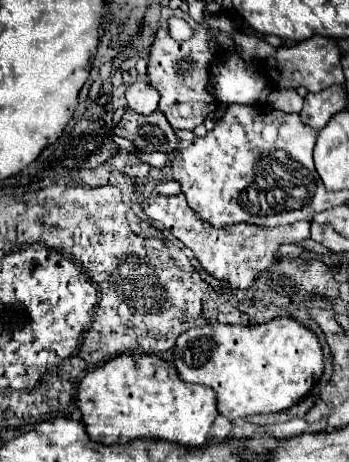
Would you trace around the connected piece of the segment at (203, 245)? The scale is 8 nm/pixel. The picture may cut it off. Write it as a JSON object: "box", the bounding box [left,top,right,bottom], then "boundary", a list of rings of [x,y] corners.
{"box":[142,193,310,289],"boundary":[[[182,193],[172,195],[172,197],[152,195],[142,203],[142,211],[146,213],[148,219],[160,221],[168,233],[172,233],[188,249],[192,249],[194,257],[198,259],[198,263],[208,275],[228,283],[234,289],[248,289],[254,285],[260,273],[270,271],[272,265],[276,263],[280,245],[310,239],[310,221],[296,221],[290,225],[280,225],[276,229],[256,227],[250,223],[238,223],[236,227],[224,227],[224,229],[208,227],[200,223],[200,219],[196,219],[194,211],[188,207]]]}

